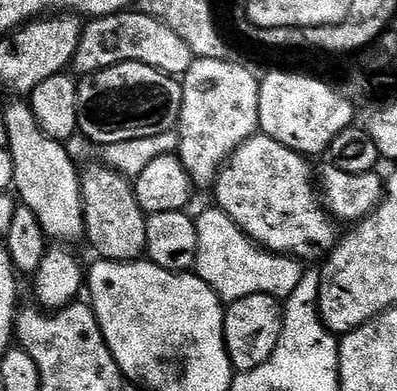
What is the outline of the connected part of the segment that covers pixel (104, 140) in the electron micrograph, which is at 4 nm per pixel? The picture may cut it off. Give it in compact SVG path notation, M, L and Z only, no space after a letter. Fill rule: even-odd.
M169 79L167 82L140 82L96 90L96 94L88 96L76 96L79 135L99 145L130 142L131 139L153 135L158 128L156 123L163 118L168 103L179 105L181 91L181 85Z

